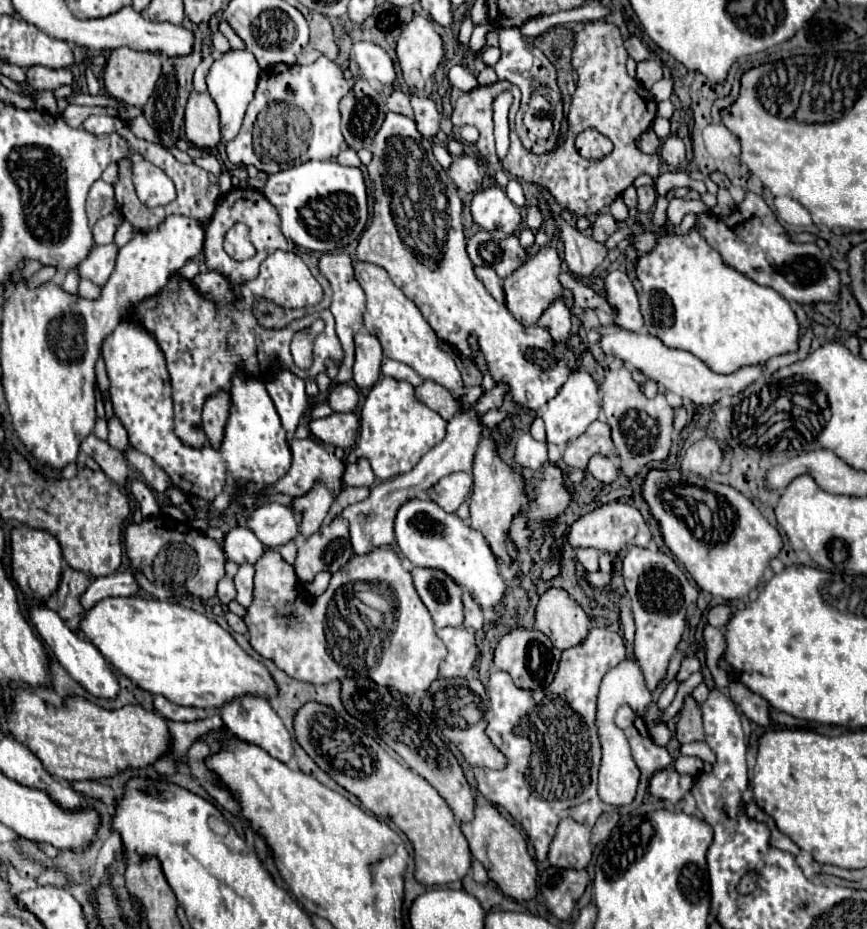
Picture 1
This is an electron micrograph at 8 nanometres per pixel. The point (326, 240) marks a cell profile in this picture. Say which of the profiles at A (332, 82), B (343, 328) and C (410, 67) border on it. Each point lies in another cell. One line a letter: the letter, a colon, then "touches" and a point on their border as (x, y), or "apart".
A: touches (300, 164)
B: touches (331, 251)
C: apart

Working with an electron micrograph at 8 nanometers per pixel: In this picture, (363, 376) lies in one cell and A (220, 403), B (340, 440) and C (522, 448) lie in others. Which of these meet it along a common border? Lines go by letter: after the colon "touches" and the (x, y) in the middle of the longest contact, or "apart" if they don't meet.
A: apart
B: apart
C: apart

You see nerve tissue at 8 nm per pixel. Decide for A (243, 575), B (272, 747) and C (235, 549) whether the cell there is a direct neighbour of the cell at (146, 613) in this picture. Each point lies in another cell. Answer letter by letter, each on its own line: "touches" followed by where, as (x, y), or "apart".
A: apart
B: touches (242, 695)
C: apart

